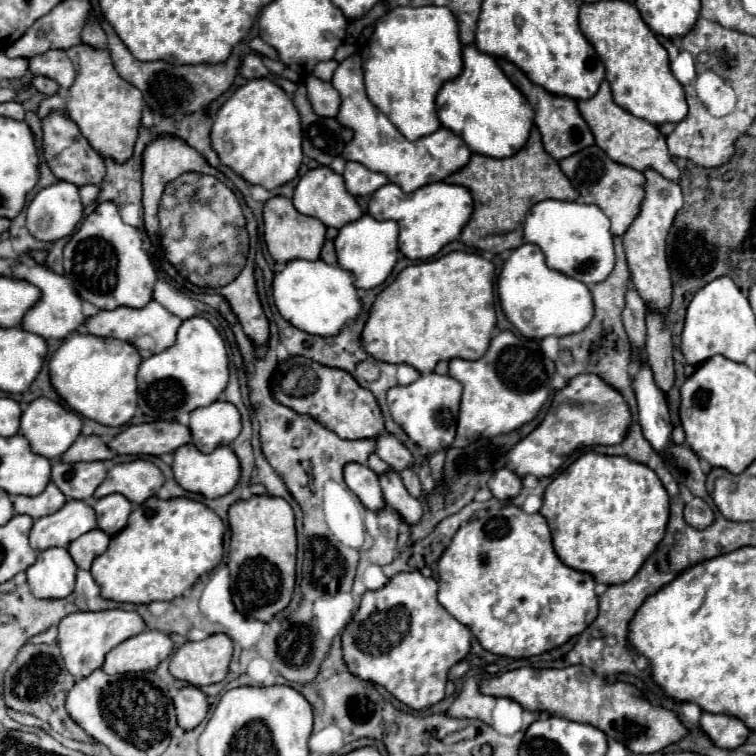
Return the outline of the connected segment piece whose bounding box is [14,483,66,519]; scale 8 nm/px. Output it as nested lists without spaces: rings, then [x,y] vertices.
[[[48,483],[48,487],[36,497],[26,497],[26,495],[14,497],[14,511],[30,515],[32,519],[38,519],[38,517],[56,513],[64,503],[66,503],[66,497],[62,495],[62,491],[54,483]]]

